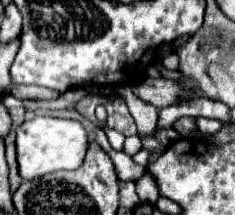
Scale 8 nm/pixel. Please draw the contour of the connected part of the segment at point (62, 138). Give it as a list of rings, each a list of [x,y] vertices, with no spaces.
[[[34,117],[24,121],[16,129],[16,151],[22,179],[36,179],[46,173],[54,173],[60,169],[78,169],[84,161],[88,149],[88,135],[80,121],[72,119],[56,119],[56,117]]]

